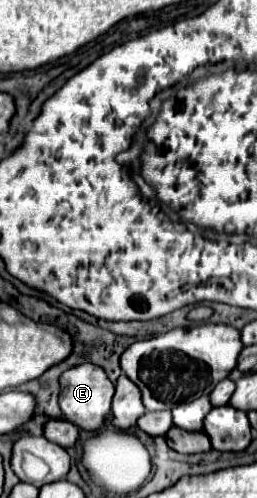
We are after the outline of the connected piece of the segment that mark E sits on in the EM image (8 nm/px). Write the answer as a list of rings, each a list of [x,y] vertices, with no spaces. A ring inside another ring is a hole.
[[[79,364],[59,378],[61,392],[59,392],[59,408],[63,418],[83,430],[97,430],[105,422],[105,414],[111,410],[111,398],[115,392],[113,382],[107,378],[105,370],[95,364]]]

